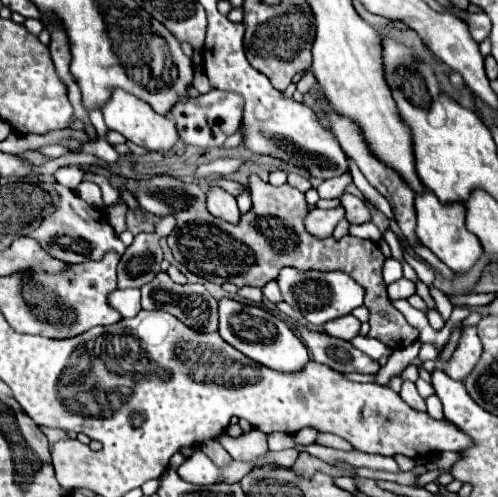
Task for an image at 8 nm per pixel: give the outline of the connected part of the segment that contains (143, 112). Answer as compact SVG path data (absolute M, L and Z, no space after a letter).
M116 89L110 97L110 101L104 105L102 109L102 115L104 115L104 121L108 125L108 129L112 131L118 131L122 133L128 141L148 149L148 151L168 151L176 145L178 141L178 133L174 129L174 123L166 117L166 115L158 115L146 101L122 91L122 89Z

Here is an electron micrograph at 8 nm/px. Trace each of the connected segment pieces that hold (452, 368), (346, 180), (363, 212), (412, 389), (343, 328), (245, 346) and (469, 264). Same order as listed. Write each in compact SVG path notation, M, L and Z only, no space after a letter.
M466 327L462 331L460 343L458 343L456 351L452 353L444 371L456 381L464 381L472 373L480 355L482 355L482 343L476 335L476 327Z
M342 173L340 177L332 177L332 179L322 181L322 185L318 187L318 195L320 195L322 199L340 197L350 183L352 183L352 175L350 175L350 173Z
M344 193L344 195L340 197L340 203L342 203L342 207L346 209L346 219L348 219L350 223L370 221L370 211L364 207L364 201L358 199L356 195Z
M402 379L402 389L400 389L400 397L408 403L408 405L412 405L414 409L420 409L420 411L426 411L426 403L424 403L424 399L420 397L420 393L416 391L416 385L412 383L412 381L408 381L408 379Z
M344 315L340 319L328 321L324 325L324 329L332 337L346 337L346 341L350 341L350 339L354 339L360 333L360 321L354 315Z
M226 297L220 299L218 331L222 339L236 347L240 353L278 373L300 373L308 363L308 351L304 343L294 335L294 331L282 319L256 305L242 305Z
M426 191L422 195L416 195L416 215L418 215L418 227L416 233L420 237L420 243L428 247L442 263L446 263L454 273L466 273L474 267L474 263L482 255L482 245L474 233L470 233L464 225L466 219L466 207L464 205L442 205L434 193Z

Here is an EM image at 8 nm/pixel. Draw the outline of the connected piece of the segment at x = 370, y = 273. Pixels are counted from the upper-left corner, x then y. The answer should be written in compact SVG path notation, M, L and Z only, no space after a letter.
M156 175L150 179L128 179L128 177L108 177L110 185L118 189L120 201L106 209L110 225L120 233L124 227L126 215L126 201L122 199L122 187L126 187L140 207L154 217L162 219L166 215L174 215L176 227L166 237L168 247L174 253L174 259L186 265L192 273L202 275L210 281L210 277L222 277L236 287L262 287L266 281L278 277L280 267L296 267L296 269L342 269L356 283L360 283L366 291L364 305L370 309L370 333L368 337L380 339L390 349L404 349L406 345L414 343L418 331L408 325L404 315L390 303L386 295L386 283L382 279L382 263L384 255L374 241L358 239L352 235L344 235L342 239L326 237L318 239L310 235L304 227L304 217L308 213L306 197L302 191L280 185L274 187L264 183L258 175L250 175L250 189L252 189L252 209L242 215L242 219L232 225L220 217L214 217L206 209L206 197L198 183L186 183L172 175Z

